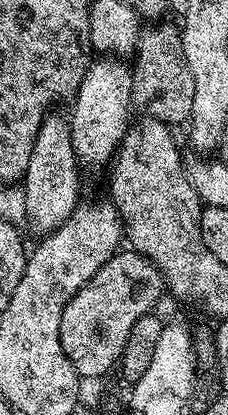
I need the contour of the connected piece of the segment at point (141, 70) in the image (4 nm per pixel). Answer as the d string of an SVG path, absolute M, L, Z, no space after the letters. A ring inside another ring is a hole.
M149 25L138 37L133 72L132 106L141 110L142 116L157 119L161 123L184 124L191 113L191 101L195 101L195 81L191 69L187 69L187 57L183 57L183 41L180 30L174 27Z

